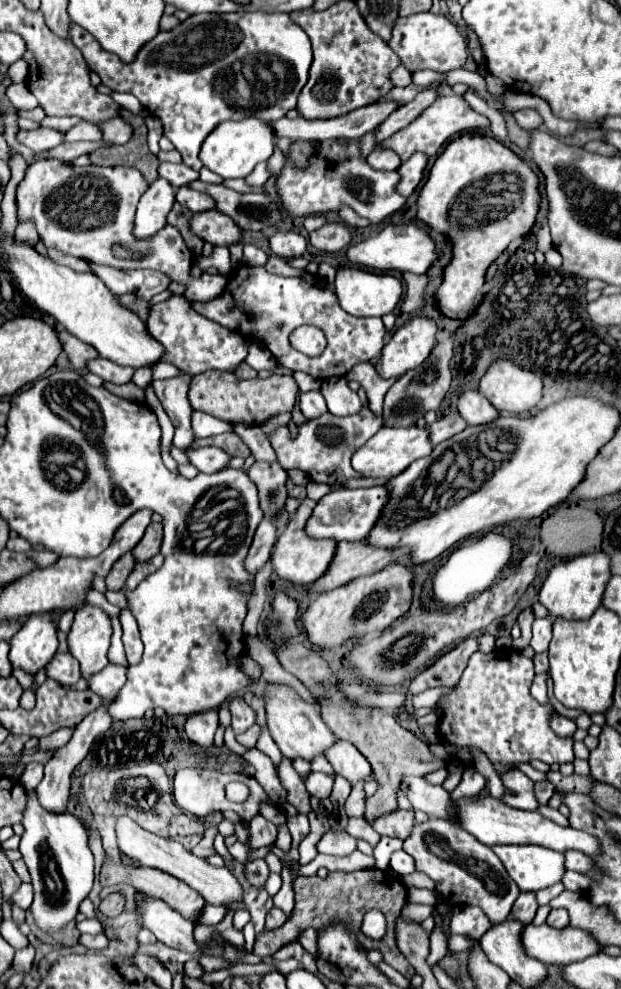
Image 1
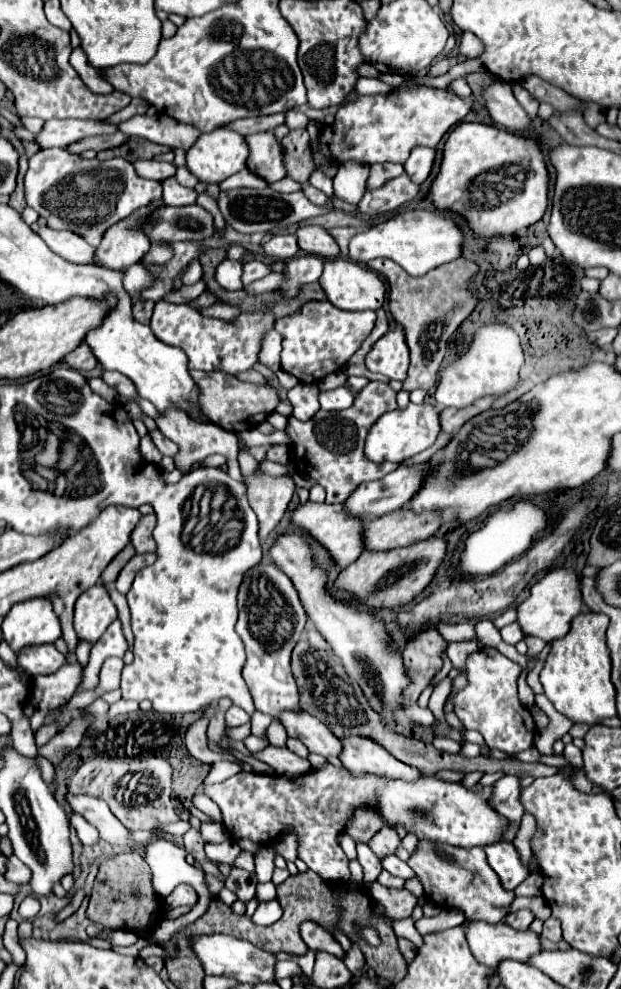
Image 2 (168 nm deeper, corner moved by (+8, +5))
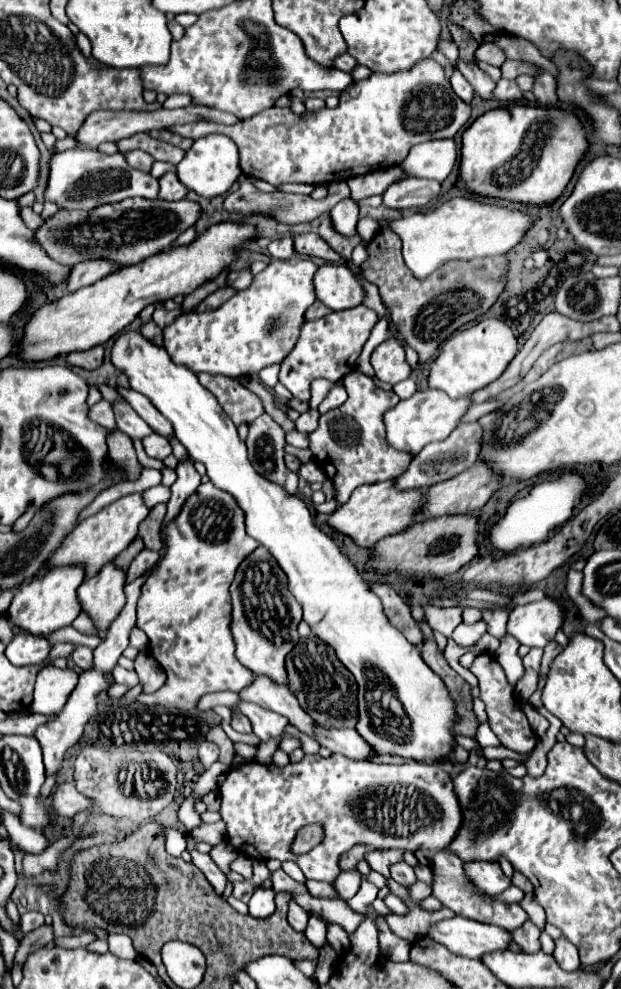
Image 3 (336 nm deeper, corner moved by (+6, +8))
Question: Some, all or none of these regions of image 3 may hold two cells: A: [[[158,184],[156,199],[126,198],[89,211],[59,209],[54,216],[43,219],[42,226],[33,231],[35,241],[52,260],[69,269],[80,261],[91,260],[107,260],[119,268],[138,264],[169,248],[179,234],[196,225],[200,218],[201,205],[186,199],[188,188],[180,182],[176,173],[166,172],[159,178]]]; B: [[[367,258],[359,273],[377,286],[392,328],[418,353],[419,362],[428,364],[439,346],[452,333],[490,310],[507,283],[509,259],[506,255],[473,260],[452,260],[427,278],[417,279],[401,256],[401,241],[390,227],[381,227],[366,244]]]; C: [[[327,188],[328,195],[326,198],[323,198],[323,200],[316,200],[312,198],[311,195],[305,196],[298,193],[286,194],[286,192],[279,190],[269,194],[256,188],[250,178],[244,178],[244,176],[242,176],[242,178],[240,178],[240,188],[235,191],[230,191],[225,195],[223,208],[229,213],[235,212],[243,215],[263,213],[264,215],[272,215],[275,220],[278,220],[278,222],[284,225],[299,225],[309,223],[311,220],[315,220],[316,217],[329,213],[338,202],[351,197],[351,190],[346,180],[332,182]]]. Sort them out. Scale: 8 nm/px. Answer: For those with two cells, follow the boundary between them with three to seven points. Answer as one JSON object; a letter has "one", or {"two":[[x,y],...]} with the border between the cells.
{"A":{"two":[[158,198],[164,200],[185,199]]},"B":"one","C":"one"}

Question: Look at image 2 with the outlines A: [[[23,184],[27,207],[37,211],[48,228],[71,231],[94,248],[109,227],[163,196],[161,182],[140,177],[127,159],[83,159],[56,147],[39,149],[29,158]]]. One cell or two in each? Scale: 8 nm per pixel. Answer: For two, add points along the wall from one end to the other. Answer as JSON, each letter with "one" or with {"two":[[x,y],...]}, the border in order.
{"A":"one"}

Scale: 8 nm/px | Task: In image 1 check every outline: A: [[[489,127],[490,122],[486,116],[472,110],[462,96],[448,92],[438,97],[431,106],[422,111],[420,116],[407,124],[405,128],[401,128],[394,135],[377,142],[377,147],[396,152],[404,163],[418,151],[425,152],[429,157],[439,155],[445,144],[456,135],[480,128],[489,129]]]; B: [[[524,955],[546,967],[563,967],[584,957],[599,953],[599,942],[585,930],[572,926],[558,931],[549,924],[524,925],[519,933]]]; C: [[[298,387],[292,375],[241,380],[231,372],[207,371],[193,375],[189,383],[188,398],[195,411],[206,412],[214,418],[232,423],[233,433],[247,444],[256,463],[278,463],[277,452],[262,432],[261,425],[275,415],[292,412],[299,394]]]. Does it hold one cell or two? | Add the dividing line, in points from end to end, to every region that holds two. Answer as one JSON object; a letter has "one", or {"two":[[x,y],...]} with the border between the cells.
{"A":"one","B":"one","C":{"two":[[232,423],[243,422],[260,427]]}}

